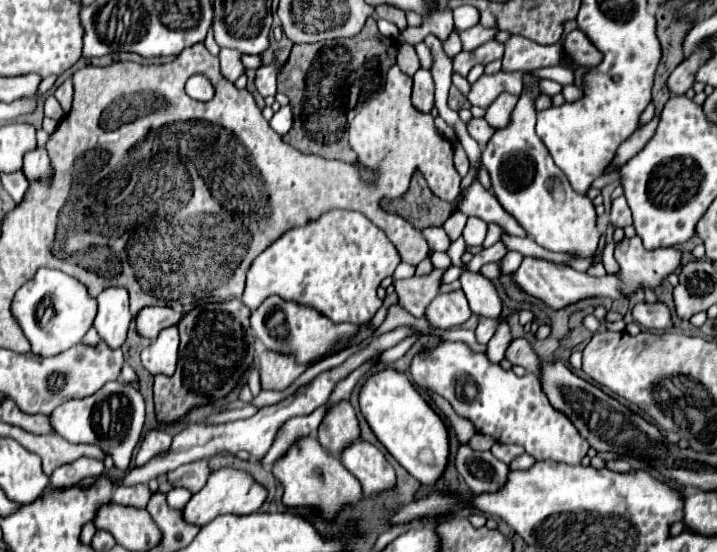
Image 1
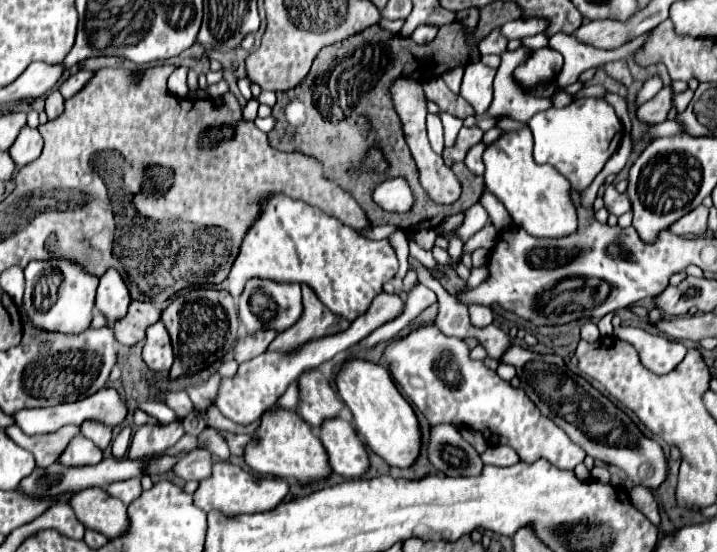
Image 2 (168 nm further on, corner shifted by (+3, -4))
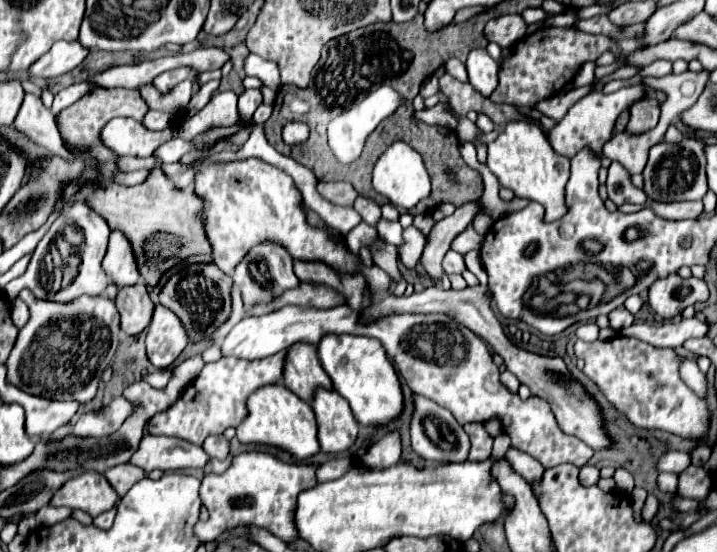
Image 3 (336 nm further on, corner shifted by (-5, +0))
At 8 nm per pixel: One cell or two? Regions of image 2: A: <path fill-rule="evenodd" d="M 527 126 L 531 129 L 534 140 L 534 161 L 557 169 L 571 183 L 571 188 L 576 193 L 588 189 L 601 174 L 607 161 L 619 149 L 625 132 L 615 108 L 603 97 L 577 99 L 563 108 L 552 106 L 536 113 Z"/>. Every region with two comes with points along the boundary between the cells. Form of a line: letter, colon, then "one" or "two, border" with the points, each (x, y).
A: one

